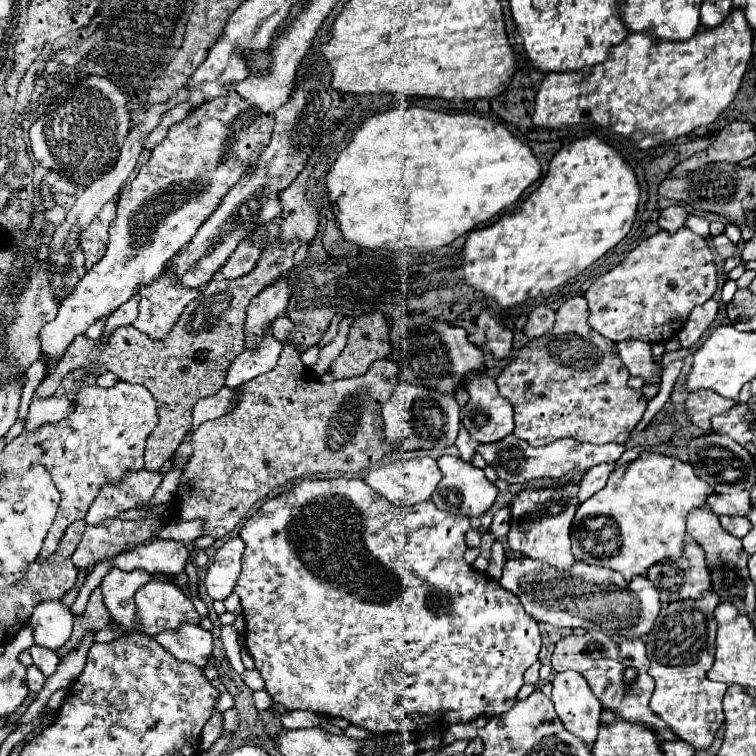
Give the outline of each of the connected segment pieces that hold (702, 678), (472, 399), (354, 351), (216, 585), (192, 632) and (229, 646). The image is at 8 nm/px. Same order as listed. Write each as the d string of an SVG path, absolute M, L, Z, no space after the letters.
M713 595L665 603L655 627L647 635L647 657L651 661L649 675L655 679L653 713L657 713L679 739L691 743L695 749L707 749L713 743L717 727L723 723L721 703L727 685L707 679L715 653L715 605L717 597Z
M475 375L469 385L469 403L463 407L461 421L471 439L479 443L495 443L513 433L513 409L497 391L489 377Z
M369 313L353 321L349 327L347 347L339 359L331 363L333 379L347 379L367 373L369 365L389 355L389 325L383 313Z
M235 537L229 539L215 555L211 567L207 567L205 587L211 599L227 599L233 593L233 587L239 579L241 571L241 555L245 551L245 543Z
M183 625L179 631L163 631L155 635L157 643L161 643L177 661L193 663L197 667L205 667L213 651L213 637L199 625Z
M223 625L223 627L221 627L221 641L223 641L223 645L225 645L225 651L227 651L227 657L229 657L229 661L231 661L231 667L233 667L239 675L243 675L243 673L245 673L245 667L243 667L241 657L239 657L241 647L239 647L239 643L237 643L237 635L239 635L239 633L235 631L233 625Z

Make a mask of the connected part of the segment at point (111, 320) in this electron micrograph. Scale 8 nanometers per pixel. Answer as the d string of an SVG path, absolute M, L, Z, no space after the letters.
M135 294L106 320L106 325L100 337L100 343L107 343L107 337L120 326L131 325L138 315L139 296Z

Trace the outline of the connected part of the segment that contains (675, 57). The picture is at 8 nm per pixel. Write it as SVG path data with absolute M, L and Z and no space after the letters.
M741 9L731 11L731 15L719 27L699 31L689 41L653 41L649 35L629 33L619 45L613 47L605 63L581 71L549 73L537 91L533 123L545 129L567 129L579 123L593 123L599 127L611 127L619 135L629 135L625 127L633 125L631 131L639 129L643 135L637 141L641 151L649 151L651 147L691 133L697 127L711 125L733 103L739 91L751 59L753 33Z

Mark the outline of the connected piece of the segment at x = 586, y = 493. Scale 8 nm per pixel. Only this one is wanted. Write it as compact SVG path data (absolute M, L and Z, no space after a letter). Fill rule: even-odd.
M607 463L597 465L597 467L591 467L585 473L585 477L579 481L579 495L577 495L579 501L589 499L593 493L597 493L599 489L603 489L611 471L613 471L613 465L607 465Z

